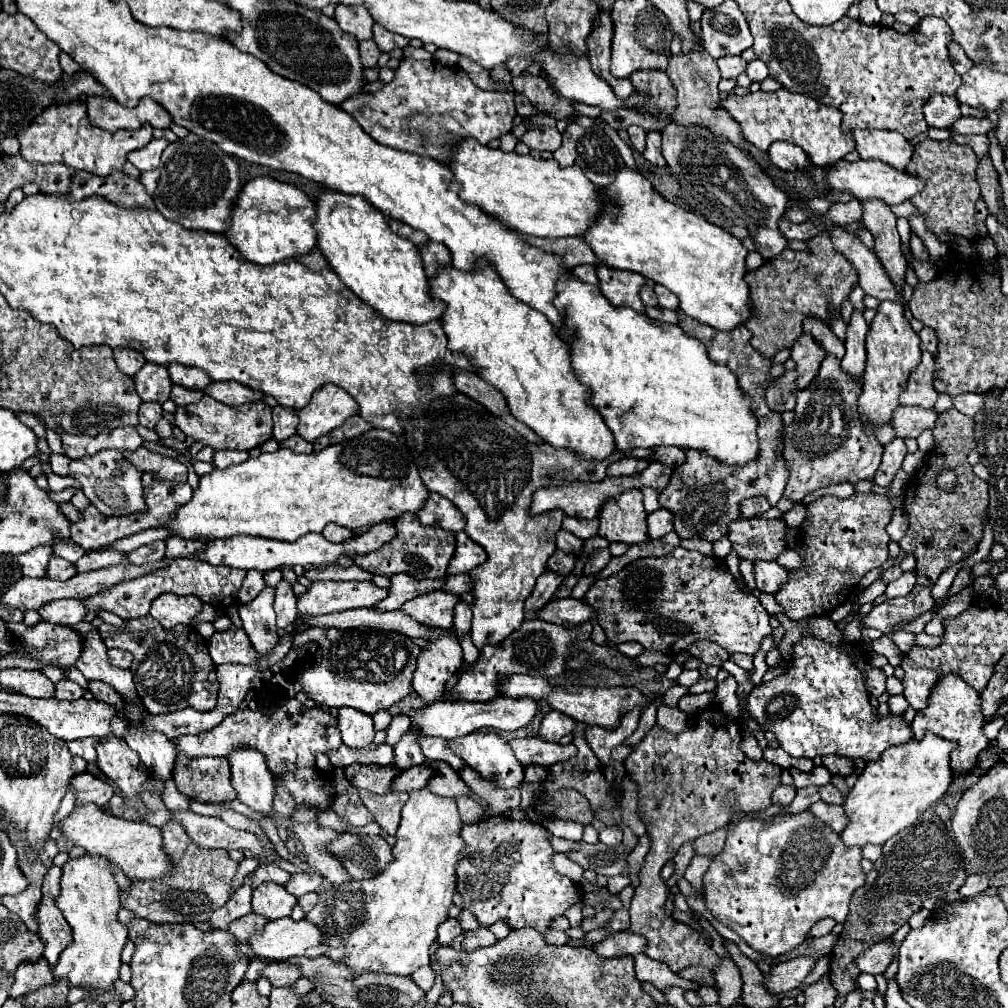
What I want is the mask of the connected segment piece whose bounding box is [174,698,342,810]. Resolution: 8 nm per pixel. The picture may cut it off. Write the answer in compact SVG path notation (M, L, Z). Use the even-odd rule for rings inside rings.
M296 698L288 700L272 716L264 716L252 710L236 710L228 720L220 722L220 728L204 732L204 736L180 736L174 740L176 750L188 756L228 756L238 748L254 748L264 754L268 770L280 780L296 804L306 804L310 808L328 810L332 804L332 794L328 792L328 780L316 768L316 754L328 754L342 746L340 732L336 728L336 718L322 710L320 706L308 708Z

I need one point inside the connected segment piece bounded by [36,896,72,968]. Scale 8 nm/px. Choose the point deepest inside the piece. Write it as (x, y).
(54, 930)

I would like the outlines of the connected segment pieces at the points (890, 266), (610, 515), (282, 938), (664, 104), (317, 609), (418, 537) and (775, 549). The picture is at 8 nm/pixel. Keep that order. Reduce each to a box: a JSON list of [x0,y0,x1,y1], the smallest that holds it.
[[862,200,908,292],[598,492,648,544],[250,916,328,960],[630,70,676,114],[298,582,386,616],[356,514,456,580],[730,518,788,560]]

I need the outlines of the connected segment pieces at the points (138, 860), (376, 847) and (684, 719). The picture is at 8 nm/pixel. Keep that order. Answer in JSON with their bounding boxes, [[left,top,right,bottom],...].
[[60,804,172,880],[328,832,392,880],[658,706,690,734]]

